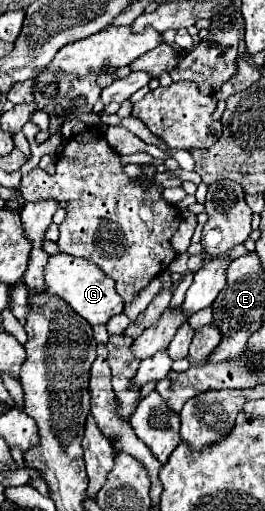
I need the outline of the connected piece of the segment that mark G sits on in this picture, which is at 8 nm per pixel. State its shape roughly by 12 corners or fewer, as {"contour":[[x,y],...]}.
{"contour":[[48,258],[44,290],[28,304],[62,298],[92,326],[124,310],[114,282],[86,258]]}

